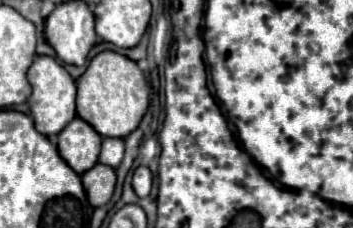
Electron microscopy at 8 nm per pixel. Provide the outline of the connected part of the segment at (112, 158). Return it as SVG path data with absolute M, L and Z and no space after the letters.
M103 138L99 162L117 168L123 158L123 140L121 138Z

